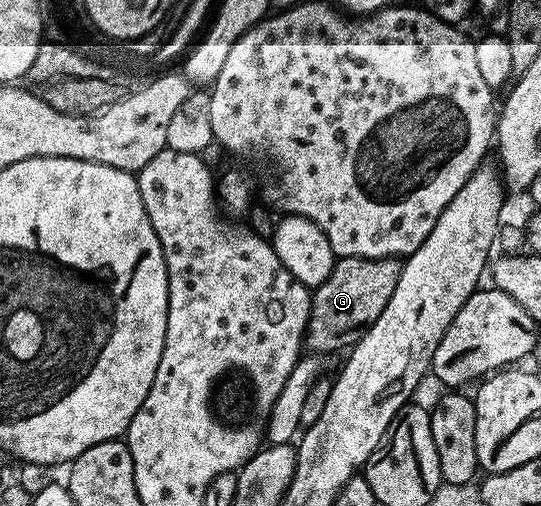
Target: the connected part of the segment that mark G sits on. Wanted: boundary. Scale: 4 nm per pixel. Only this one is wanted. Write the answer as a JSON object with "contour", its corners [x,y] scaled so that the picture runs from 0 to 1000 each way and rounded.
{"contour":[[[623,508],[608,549],[577,573],[562,688],[579,702],[603,702],[601,698],[616,698],[636,682],[651,684],[669,652],[701,630],[701,623],[708,623],[708,607],[715,607],[715,591],[723,591],[730,565],[738,559],[741,528],[743,518],[732,508]]]}

